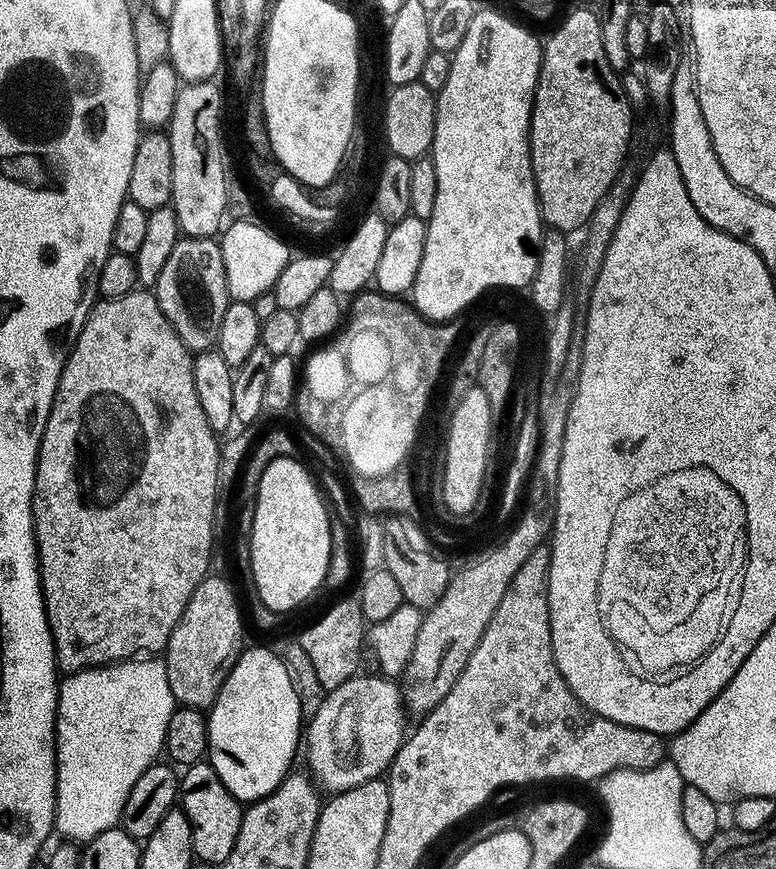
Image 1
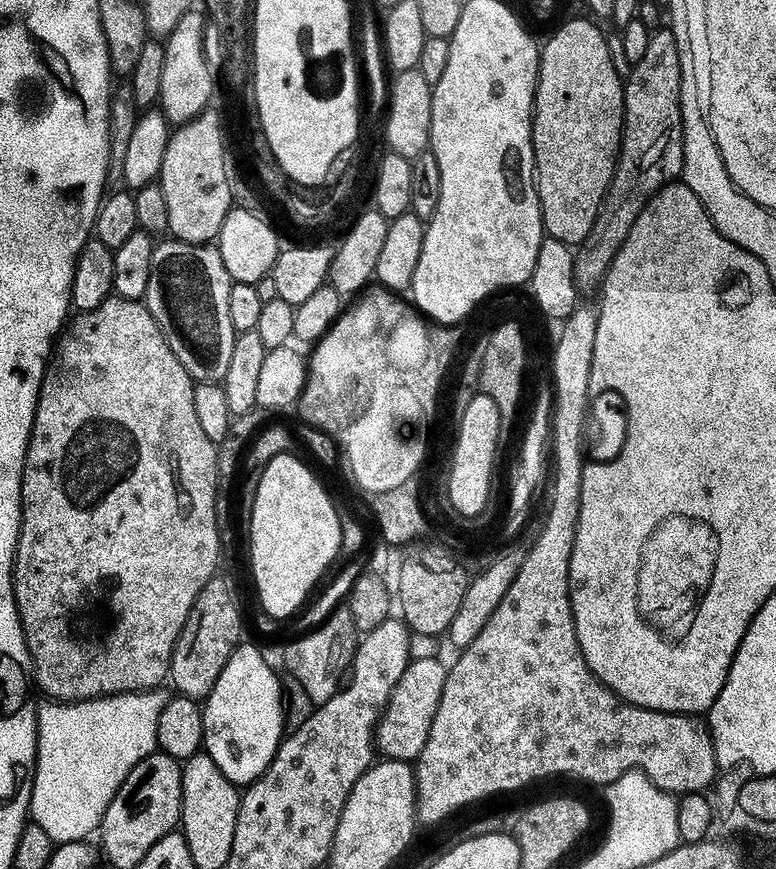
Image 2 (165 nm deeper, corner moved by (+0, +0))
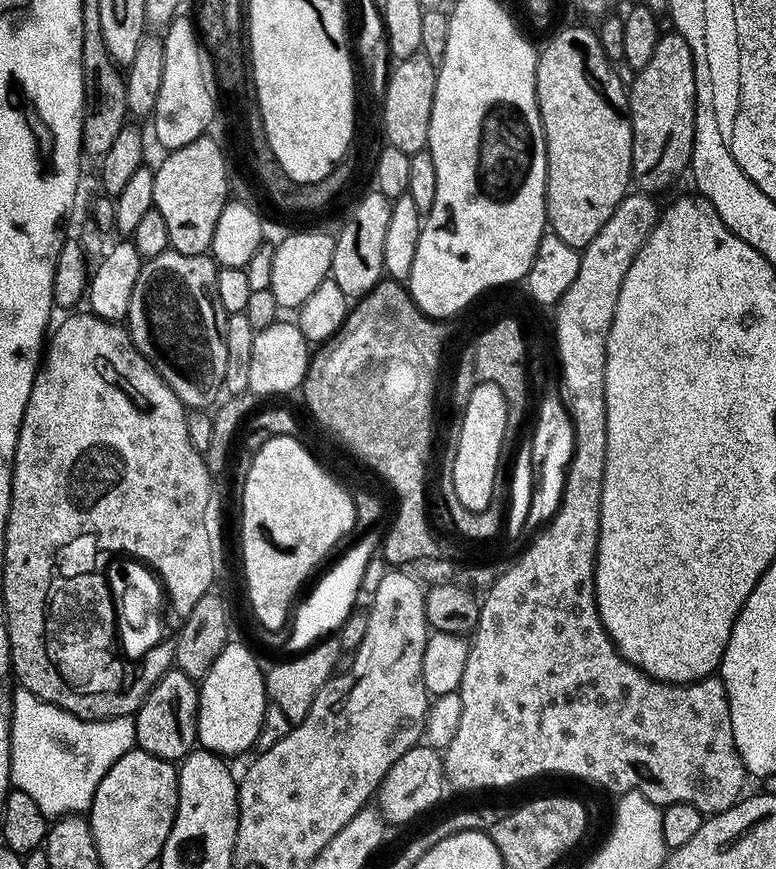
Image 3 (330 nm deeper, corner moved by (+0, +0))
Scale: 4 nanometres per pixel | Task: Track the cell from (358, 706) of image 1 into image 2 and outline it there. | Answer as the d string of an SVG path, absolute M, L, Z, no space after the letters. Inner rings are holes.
M439 655L432 658L409 659L408 668L392 687L388 699L388 707L380 717L374 729L374 744L380 748L390 760L406 760L415 762L422 754L422 746L426 746L426 738L430 738L430 722L434 722L434 714L438 710L438 702L442 698L442 686L446 686L448 668Z

